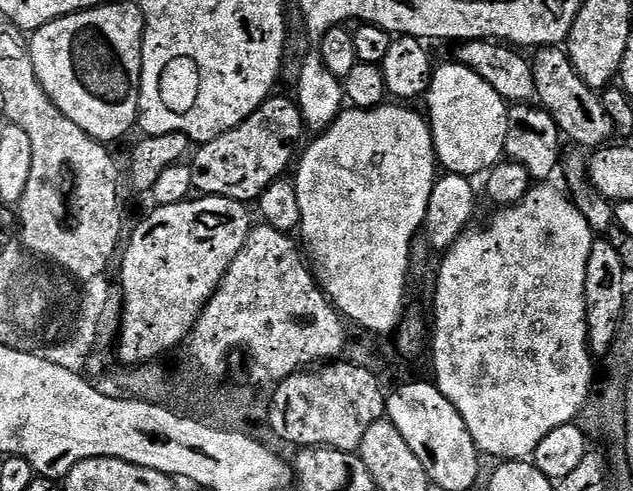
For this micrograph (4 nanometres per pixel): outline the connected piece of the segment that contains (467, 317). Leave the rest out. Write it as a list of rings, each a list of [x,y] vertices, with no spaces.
[[[535,184],[532,185],[528,194],[524,196],[515,206],[504,206],[496,209],[495,215],[492,216],[488,222],[476,221],[474,224],[467,227],[464,230],[463,235],[459,237],[457,241],[453,243],[451,249],[446,251],[442,255],[443,263],[439,266],[439,279],[435,282],[435,326],[433,322],[433,337],[430,339],[430,349],[435,349],[435,375],[433,375],[433,381],[439,390],[447,399],[449,404],[453,404],[453,408],[457,408],[457,412],[461,416],[461,420],[465,420],[465,424],[469,428],[469,436],[473,436],[475,445],[479,447],[480,451],[484,455],[492,454],[495,460],[527,460],[532,457],[537,448],[537,444],[541,444],[541,440],[545,440],[545,436],[549,436],[549,432],[553,432],[553,428],[561,428],[562,426],[569,426],[574,423],[579,413],[582,412],[582,408],[586,403],[588,397],[590,397],[593,391],[593,385],[591,385],[591,361],[593,361],[593,355],[587,344],[587,309],[585,308],[585,268],[589,268],[589,252],[593,248],[597,235],[591,230],[588,220],[585,220],[585,216],[578,211],[575,207],[572,199],[568,197],[562,190],[558,190],[557,187],[551,186],[552,184]]]

